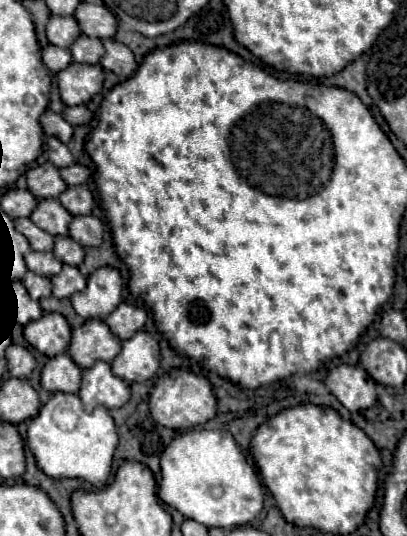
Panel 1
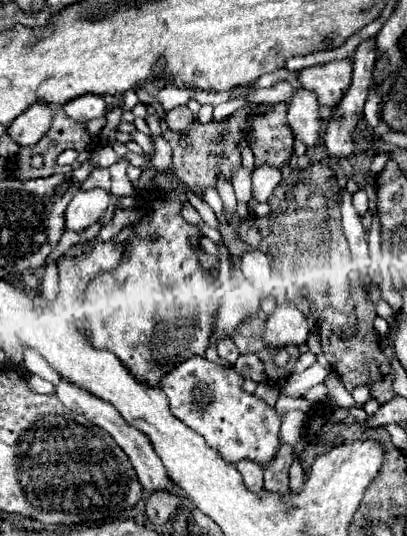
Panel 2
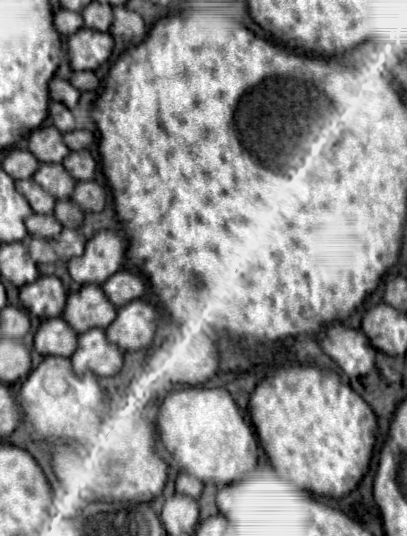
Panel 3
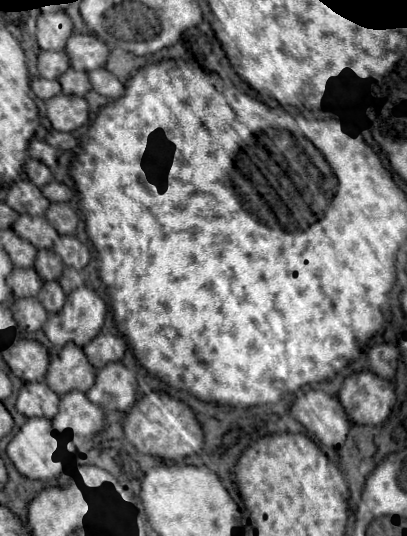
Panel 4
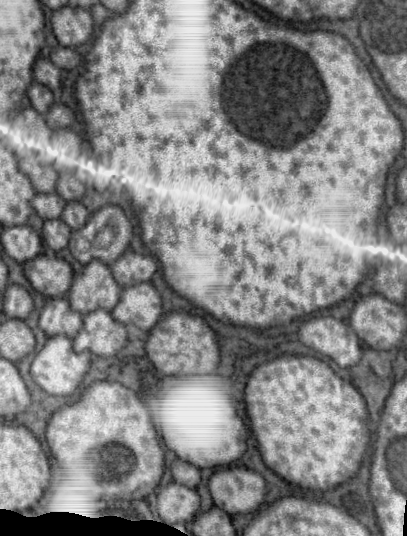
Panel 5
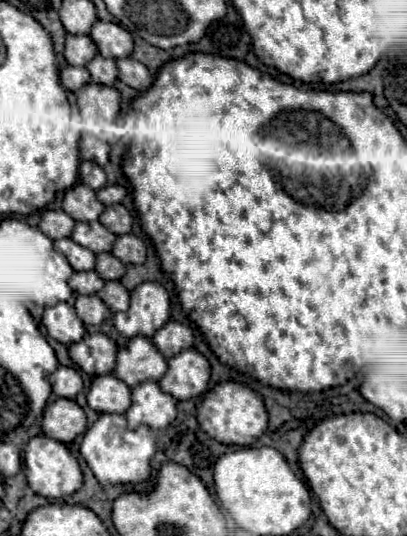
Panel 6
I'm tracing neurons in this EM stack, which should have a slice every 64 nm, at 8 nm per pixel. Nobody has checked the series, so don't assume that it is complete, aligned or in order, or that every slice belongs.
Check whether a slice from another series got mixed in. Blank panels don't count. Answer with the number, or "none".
2

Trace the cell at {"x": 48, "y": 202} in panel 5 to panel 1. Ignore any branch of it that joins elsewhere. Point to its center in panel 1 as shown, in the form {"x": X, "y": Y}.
{"x": 46, "y": 263}

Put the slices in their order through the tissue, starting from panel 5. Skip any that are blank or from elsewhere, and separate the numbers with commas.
5, 4, 6, 3, 1

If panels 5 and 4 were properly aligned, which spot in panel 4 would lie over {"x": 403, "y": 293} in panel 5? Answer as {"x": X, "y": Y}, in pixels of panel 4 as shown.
{"x": 395, "y": 366}

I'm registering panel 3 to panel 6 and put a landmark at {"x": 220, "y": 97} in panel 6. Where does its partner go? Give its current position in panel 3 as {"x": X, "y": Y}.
{"x": 212, "y": 52}

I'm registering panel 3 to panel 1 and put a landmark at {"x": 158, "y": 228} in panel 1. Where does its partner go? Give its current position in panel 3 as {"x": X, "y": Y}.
{"x": 159, "y": 199}

